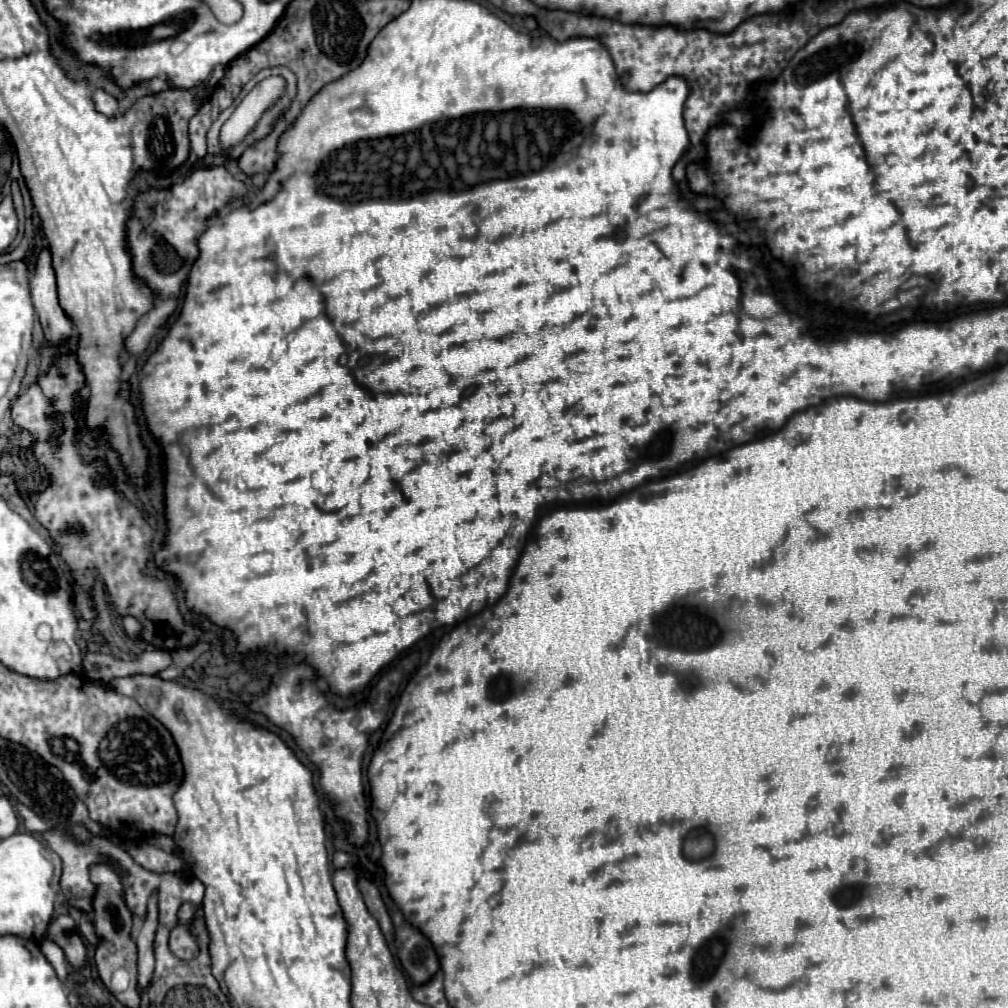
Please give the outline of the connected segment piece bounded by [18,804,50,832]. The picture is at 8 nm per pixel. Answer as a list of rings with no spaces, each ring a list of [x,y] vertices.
[[[18,804],[18,812],[20,812],[20,816],[22,816],[22,822],[24,822],[26,830],[30,830],[30,832],[44,832],[44,830],[50,828],[50,826],[48,826],[42,818],[38,818],[30,808]]]

